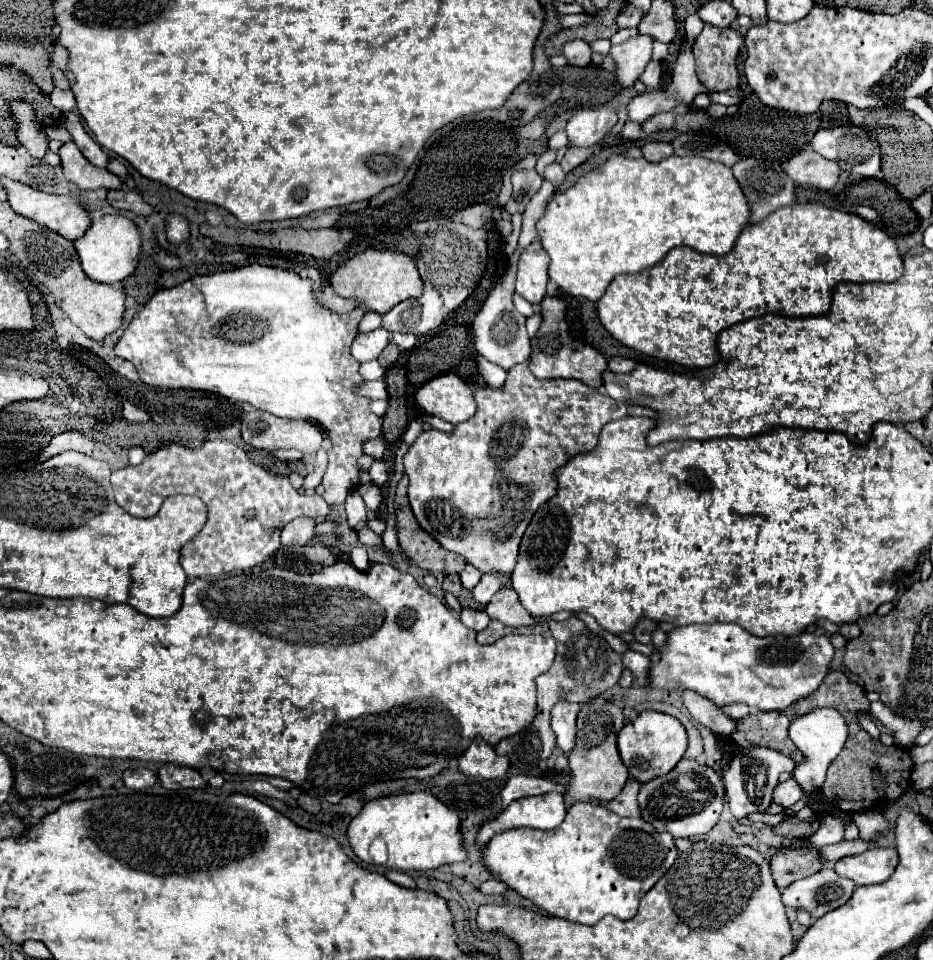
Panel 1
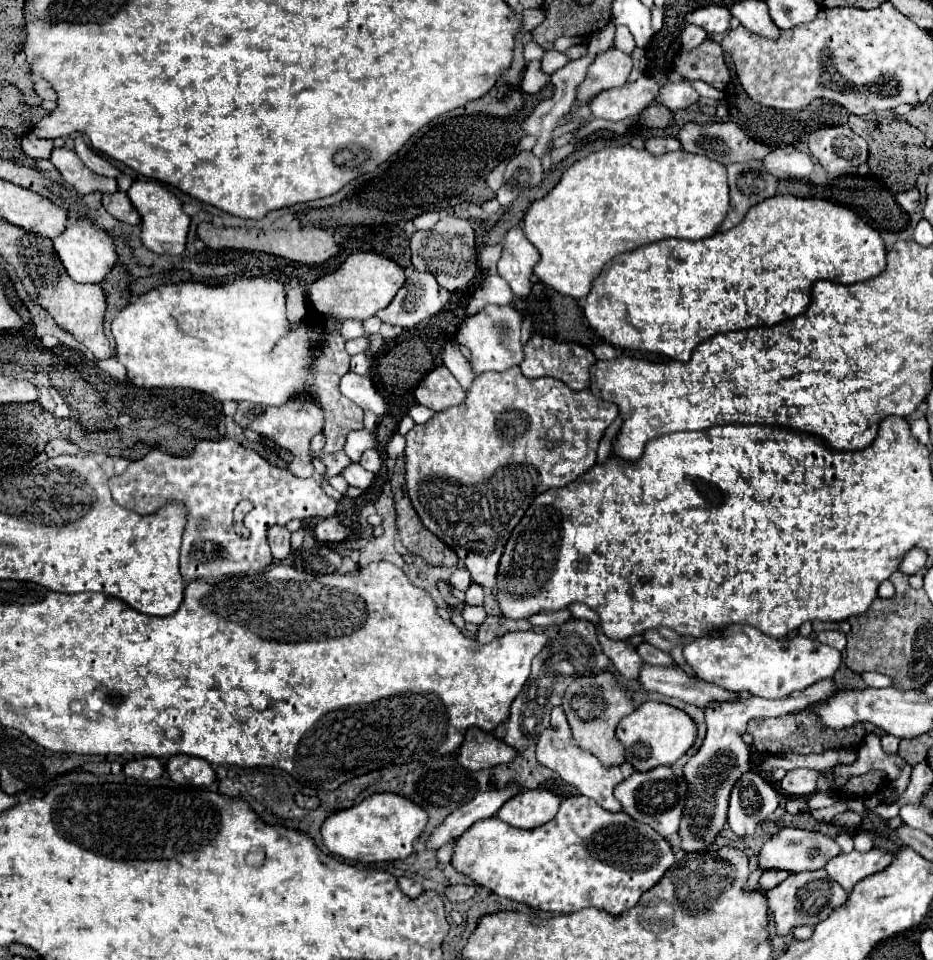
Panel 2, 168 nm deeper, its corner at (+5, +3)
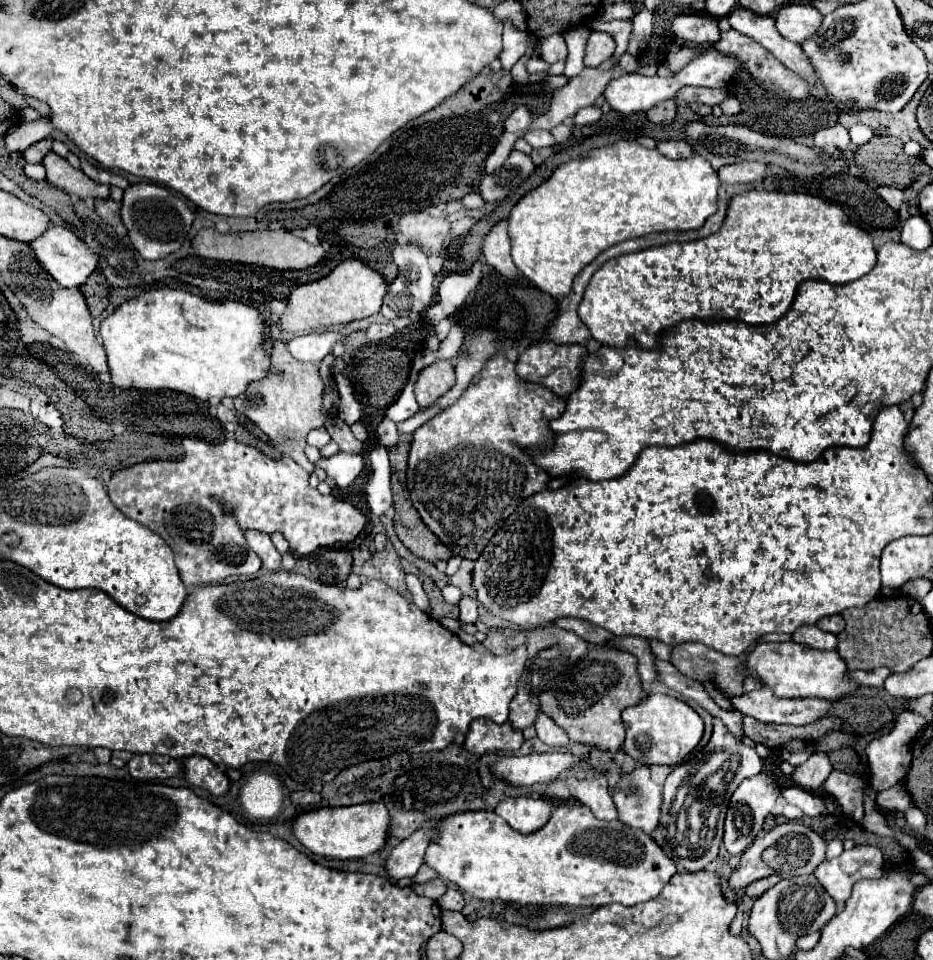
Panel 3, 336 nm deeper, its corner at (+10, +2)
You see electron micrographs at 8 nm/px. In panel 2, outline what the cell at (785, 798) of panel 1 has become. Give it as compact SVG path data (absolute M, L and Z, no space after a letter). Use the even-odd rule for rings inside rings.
M792 769L780 781L782 791L794 797L810 797L810 793L816 791L818 775L820 771L814 771L814 769Z

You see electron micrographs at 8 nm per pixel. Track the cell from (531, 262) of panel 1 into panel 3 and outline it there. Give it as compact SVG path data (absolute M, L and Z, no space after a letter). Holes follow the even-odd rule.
M501 220L485 236L483 256L485 256L487 264L501 276L505 276L509 280L517 278L517 268L513 266L513 260L511 260L511 238L507 234L507 220Z

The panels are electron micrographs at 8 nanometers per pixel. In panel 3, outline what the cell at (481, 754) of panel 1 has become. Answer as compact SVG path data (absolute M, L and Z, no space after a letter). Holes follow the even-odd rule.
M473 720L465 738L465 750L471 754L485 752L507 752L519 750L523 744L523 734L515 732L509 722L495 724L489 720Z

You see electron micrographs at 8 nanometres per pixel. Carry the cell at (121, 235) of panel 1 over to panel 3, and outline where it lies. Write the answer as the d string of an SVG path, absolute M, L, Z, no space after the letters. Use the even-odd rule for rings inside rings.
M49 226L49 230L43 236L31 242L31 248L35 250L35 256L41 262L41 266L65 288L83 286L85 280L97 268L97 254L93 254L87 248L87 244L67 226Z

